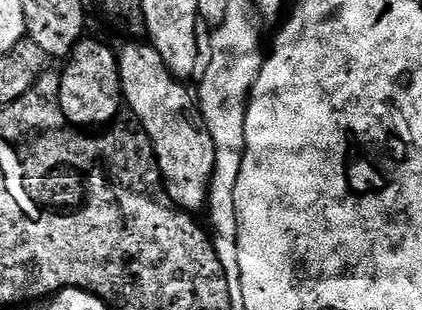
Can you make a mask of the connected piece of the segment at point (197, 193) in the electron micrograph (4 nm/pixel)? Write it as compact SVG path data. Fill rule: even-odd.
M151 43L128 44L119 49L120 90L125 105L132 107L131 115L144 127L144 133L156 151L164 189L185 212L199 213L207 205L210 182L214 174L216 147L204 127L204 117L194 103L194 96L183 88L181 81L162 62L162 54Z

